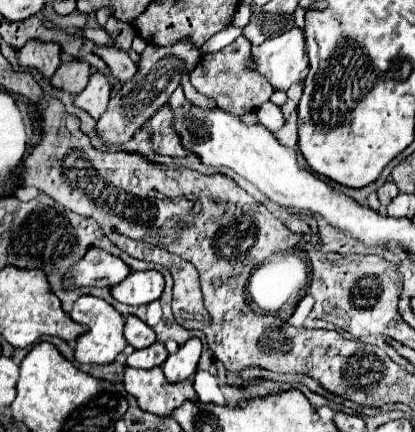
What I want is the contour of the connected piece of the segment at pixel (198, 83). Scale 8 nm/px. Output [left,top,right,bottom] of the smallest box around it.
[190,35,276,115]

